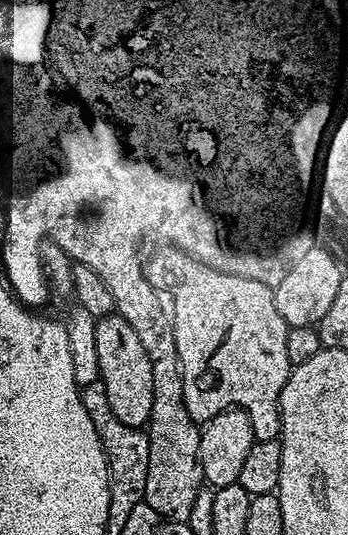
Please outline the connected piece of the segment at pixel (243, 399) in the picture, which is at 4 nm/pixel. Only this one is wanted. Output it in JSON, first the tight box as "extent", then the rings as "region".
{"extent":[144,248,292,441],"region":[[[166,248],[163,254],[156,255],[151,262],[147,261],[144,269],[151,286],[167,286],[178,297],[174,310],[172,306],[172,329],[182,365],[184,408],[188,408],[188,416],[192,416],[194,422],[205,424],[220,412],[237,408],[250,417],[257,441],[277,439],[282,433],[278,401],[292,367],[286,343],[288,327],[284,316],[276,312],[273,289],[260,278],[232,276],[214,270],[177,248]]]}

